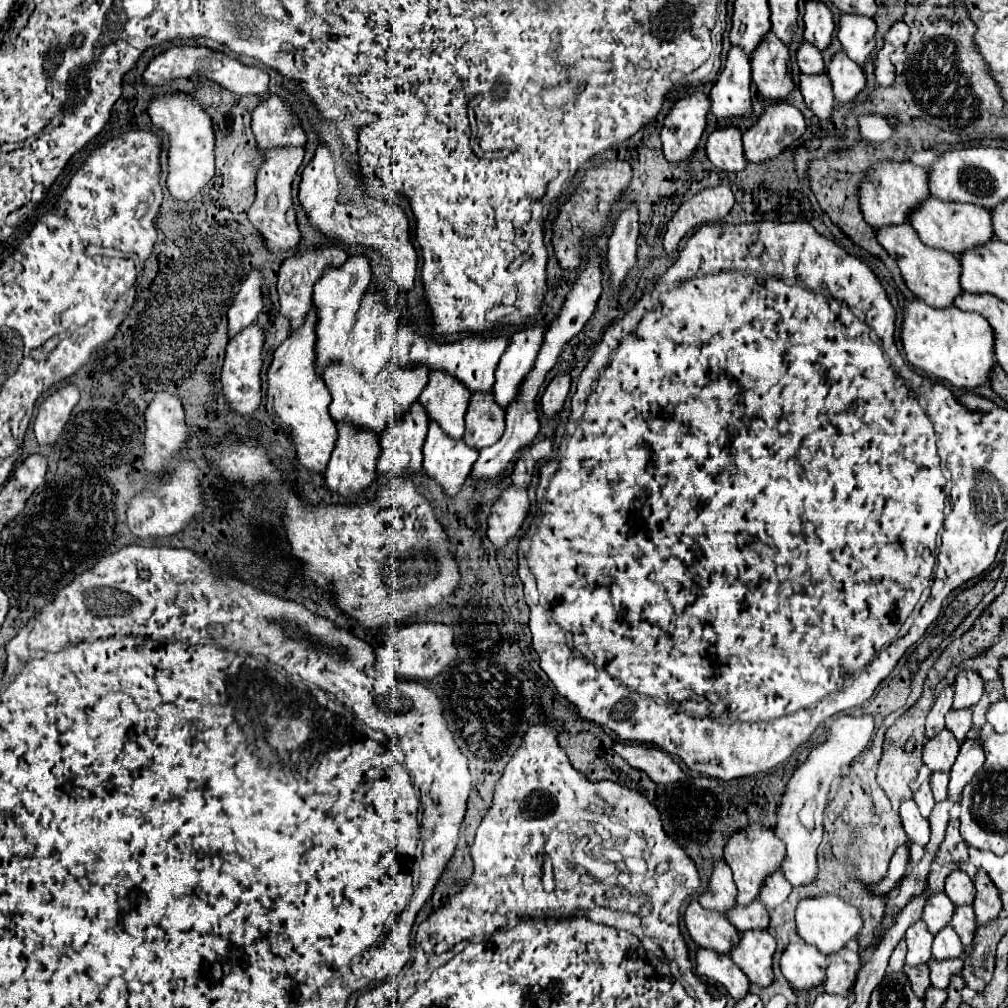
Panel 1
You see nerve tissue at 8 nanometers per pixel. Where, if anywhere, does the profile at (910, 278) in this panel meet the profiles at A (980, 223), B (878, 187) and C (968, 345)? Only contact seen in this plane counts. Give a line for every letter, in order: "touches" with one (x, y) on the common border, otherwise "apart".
A: touches (928, 245)
B: touches (891, 225)
C: touches (931, 306)

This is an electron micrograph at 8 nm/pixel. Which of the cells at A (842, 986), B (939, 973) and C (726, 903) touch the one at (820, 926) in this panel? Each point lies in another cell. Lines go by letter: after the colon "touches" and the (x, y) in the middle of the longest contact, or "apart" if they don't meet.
A: touches (837, 952)
B: apart
C: apart

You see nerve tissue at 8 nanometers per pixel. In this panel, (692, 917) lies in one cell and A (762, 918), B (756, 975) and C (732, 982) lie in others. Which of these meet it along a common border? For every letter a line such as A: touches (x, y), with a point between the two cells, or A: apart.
A: touches (733, 924)
B: touches (736, 945)
C: touches (713, 950)

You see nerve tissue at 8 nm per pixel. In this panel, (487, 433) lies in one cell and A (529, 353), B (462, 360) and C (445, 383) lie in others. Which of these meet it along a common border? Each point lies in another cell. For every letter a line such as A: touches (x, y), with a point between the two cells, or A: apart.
A: touches (496, 403)
B: touches (481, 394)
C: touches (464, 417)

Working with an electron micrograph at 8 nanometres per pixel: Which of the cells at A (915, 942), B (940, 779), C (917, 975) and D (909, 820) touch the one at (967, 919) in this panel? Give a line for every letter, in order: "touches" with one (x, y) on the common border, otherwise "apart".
A: apart
B: apart
C: apart
D: apart

